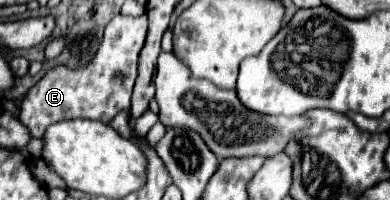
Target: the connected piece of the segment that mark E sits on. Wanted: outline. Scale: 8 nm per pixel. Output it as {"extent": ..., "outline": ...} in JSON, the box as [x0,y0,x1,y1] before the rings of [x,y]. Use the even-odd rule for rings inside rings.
{"extent":[21,16,149,138],"outline":[[[115,16],[111,18],[111,22],[105,26],[103,32],[103,40],[97,48],[97,56],[93,56],[93,60],[81,68],[51,68],[45,72],[45,76],[33,86],[29,88],[29,92],[23,96],[21,100],[21,122],[31,130],[33,138],[41,138],[45,134],[45,128],[49,128],[49,124],[57,124],[61,120],[73,120],[73,118],[89,118],[89,120],[99,120],[109,124],[113,120],[113,116],[119,110],[129,110],[131,106],[131,90],[137,78],[137,68],[139,68],[139,54],[141,48],[145,46],[145,36],[147,36],[149,24],[147,24],[147,16],[139,16],[139,18],[131,18],[131,16]],[[115,74],[121,74],[121,78],[115,78]]]}

